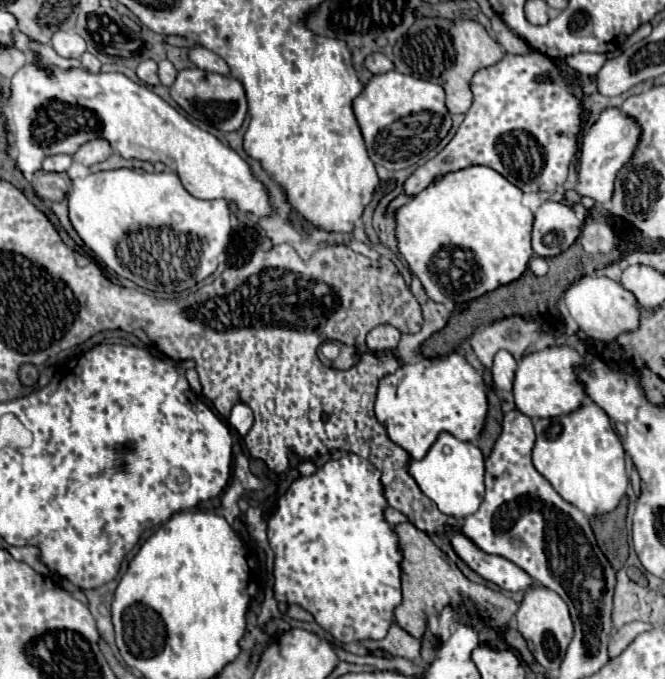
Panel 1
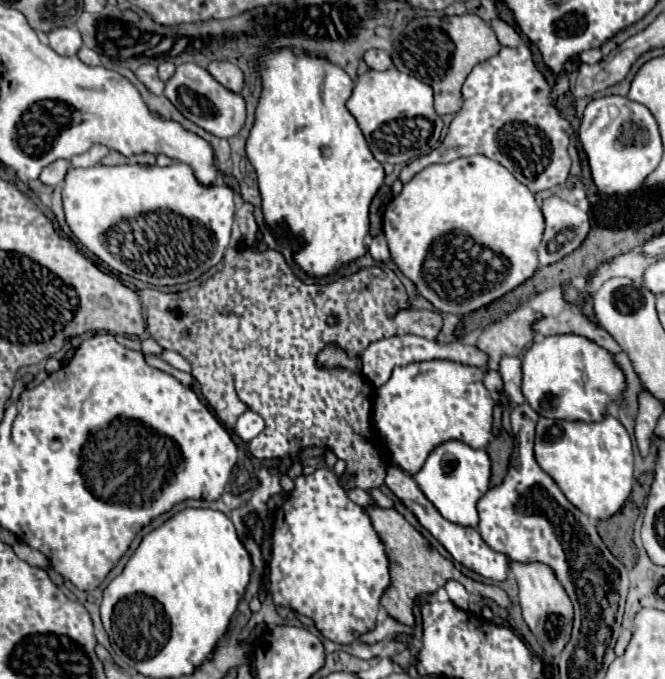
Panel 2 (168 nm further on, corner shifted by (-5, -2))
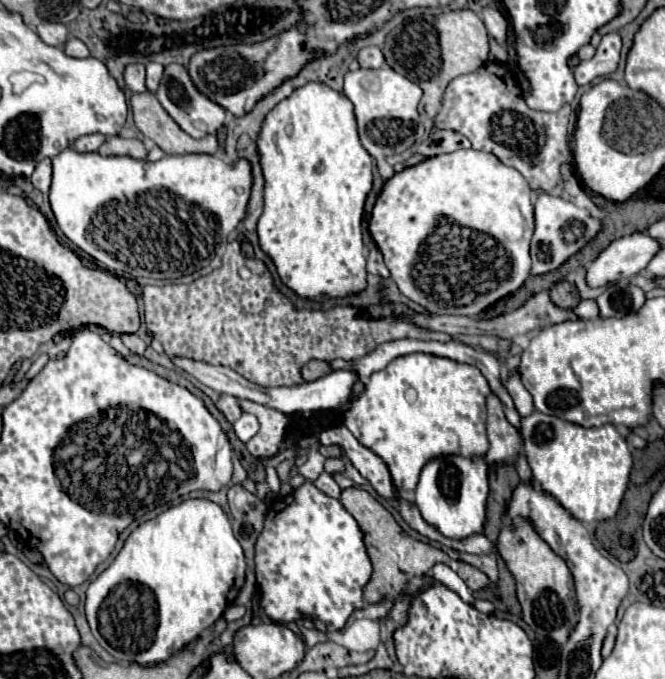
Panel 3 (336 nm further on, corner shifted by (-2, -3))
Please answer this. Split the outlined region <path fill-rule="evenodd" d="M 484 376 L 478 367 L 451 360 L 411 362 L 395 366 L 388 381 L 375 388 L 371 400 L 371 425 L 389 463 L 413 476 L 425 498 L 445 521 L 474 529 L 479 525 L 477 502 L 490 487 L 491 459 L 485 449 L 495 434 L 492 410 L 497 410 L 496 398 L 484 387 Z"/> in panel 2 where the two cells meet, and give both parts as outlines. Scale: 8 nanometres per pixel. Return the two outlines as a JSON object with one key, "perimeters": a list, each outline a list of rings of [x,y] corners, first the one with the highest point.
{"perimeters":[[[[428,360],[395,366],[388,381],[375,388],[371,400],[371,425],[389,463],[413,476],[424,466],[430,452],[444,442],[457,440],[474,449],[486,449],[495,434],[495,431],[492,432],[492,410],[497,410],[497,406],[496,398],[484,387],[484,376],[485,373],[478,367],[451,360]]],[[[457,440],[444,442],[430,452],[426,463],[413,478],[445,521],[477,529],[477,502],[487,493],[491,479],[491,459],[485,449],[474,449]]]]}

